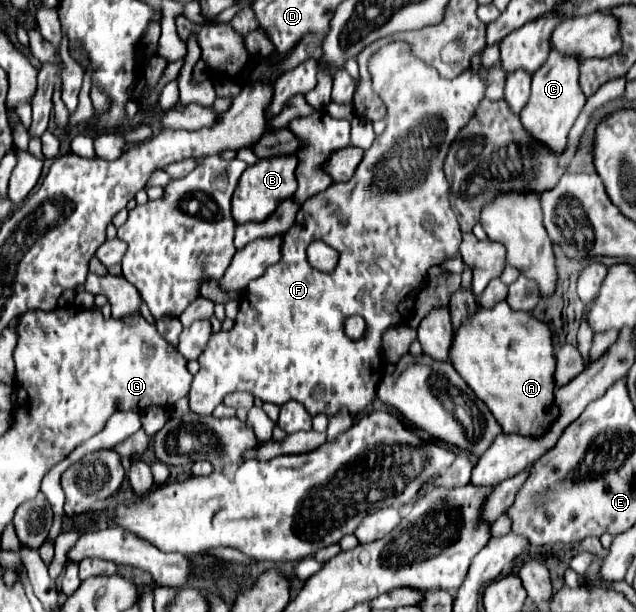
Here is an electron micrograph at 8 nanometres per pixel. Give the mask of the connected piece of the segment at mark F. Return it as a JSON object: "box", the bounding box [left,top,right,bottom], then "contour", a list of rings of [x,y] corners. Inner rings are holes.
{"box":[190,41,488,419],"contour":[[[392,41],[384,47],[380,47],[372,57],[370,57],[370,63],[368,63],[368,71],[372,75],[372,87],[378,95],[382,95],[382,101],[386,103],[386,131],[382,135],[376,137],[376,141],[372,143],[372,147],[364,153],[364,159],[360,161],[354,177],[346,183],[332,183],[326,191],[310,197],[308,201],[304,201],[298,209],[298,217],[294,221],[294,225],[282,235],[282,257],[278,263],[270,265],[270,269],[266,269],[266,273],[254,281],[250,281],[250,285],[246,287],[246,291],[242,293],[240,297],[240,311],[238,311],[238,317],[236,317],[236,323],[230,331],[220,331],[216,335],[210,337],[204,353],[198,357],[198,363],[200,363],[200,371],[194,375],[194,381],[192,381],[192,389],[190,389],[190,411],[192,413],[198,413],[198,415],[212,415],[214,407],[222,403],[224,395],[230,393],[230,391],[248,391],[252,393],[254,397],[262,399],[262,401],[268,401],[268,403],[276,403],[276,405],[284,405],[286,401],[290,399],[296,399],[300,403],[304,403],[304,407],[308,409],[308,413],[312,413],[312,417],[316,417],[318,413],[324,413],[328,419],[332,419],[342,407],[348,409],[350,417],[356,419],[360,411],[364,411],[374,399],[376,399],[376,387],[384,375],[384,359],[382,359],[382,333],[386,333],[386,329],[394,327],[394,325],[400,325],[402,321],[406,321],[412,311],[414,311],[414,301],[416,301],[416,295],[426,287],[426,281],[428,281],[428,269],[432,265],[440,265],[442,261],[446,261],[448,257],[454,257],[458,253],[458,245],[462,241],[462,233],[460,233],[460,227],[458,227],[458,221],[456,221],[456,215],[454,211],[450,209],[450,183],[444,175],[444,169],[442,169],[442,163],[446,159],[446,153],[454,141],[454,137],[458,135],[458,131],[470,121],[470,117],[474,117],[476,113],[476,107],[478,103],[484,99],[484,93],[486,93],[486,75],[488,75],[488,69],[486,67],[480,67],[478,73],[472,73],[472,69],[468,67],[462,75],[454,77],[454,79],[444,79],[438,75],[438,71],[424,63],[420,57],[416,57],[412,51],[410,51],[410,45],[408,43],[402,43],[402,41]],[[416,127],[416,169],[410,169],[410,171],[416,171],[416,175],[412,173],[406,175],[406,173],[400,173],[400,171],[406,171],[402,169],[400,165],[402,163],[396,163],[396,157],[400,159],[400,155],[410,155],[414,157],[414,153],[402,153],[398,151],[398,147],[402,145],[404,137],[408,135],[408,131]],[[394,159],[394,175],[392,173],[384,173],[384,165],[388,165],[388,161]],[[312,241],[324,241],[326,245],[330,245],[332,249],[338,251],[338,265],[334,267],[332,273],[324,273],[324,271],[318,271],[314,267],[310,267],[308,263],[308,257],[306,257],[306,247],[312,243]],[[350,315],[360,315],[364,317],[366,321],[366,331],[364,331],[364,337],[358,339],[358,341],[352,341],[346,337],[344,333],[344,319],[350,317]]]}

